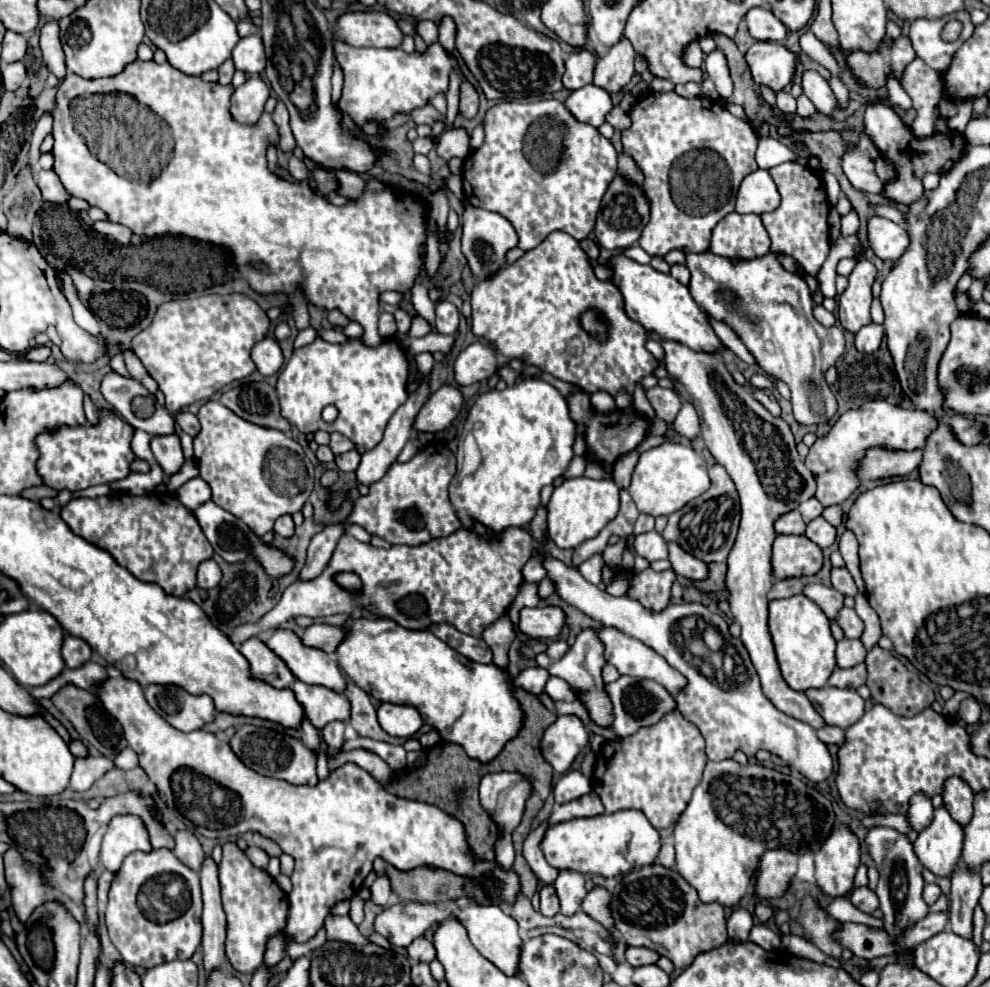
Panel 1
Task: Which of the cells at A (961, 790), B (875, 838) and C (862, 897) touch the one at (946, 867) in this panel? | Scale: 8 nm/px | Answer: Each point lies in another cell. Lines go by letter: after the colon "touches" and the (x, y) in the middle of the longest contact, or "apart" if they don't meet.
A: touches (952, 817)
B: touches (916, 854)
C: apart

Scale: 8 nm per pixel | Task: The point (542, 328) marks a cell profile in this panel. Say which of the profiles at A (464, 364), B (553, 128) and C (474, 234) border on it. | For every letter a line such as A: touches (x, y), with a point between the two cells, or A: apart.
A: touches (492, 346)
B: touches (553, 232)
C: touches (492, 273)

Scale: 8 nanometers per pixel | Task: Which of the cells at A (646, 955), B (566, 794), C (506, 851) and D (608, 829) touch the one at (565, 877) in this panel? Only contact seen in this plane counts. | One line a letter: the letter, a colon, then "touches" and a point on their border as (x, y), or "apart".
A: apart
B: apart
C: apart
D: touches (573, 870)

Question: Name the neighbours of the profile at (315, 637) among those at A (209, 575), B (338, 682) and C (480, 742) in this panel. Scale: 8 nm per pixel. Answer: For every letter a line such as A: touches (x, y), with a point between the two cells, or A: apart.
A: apart
B: touches (316, 648)
C: touches (338, 644)

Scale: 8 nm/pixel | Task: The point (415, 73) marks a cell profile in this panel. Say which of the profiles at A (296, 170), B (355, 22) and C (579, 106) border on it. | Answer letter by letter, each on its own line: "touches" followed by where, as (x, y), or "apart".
A: apart
B: touches (365, 46)
C: apart

